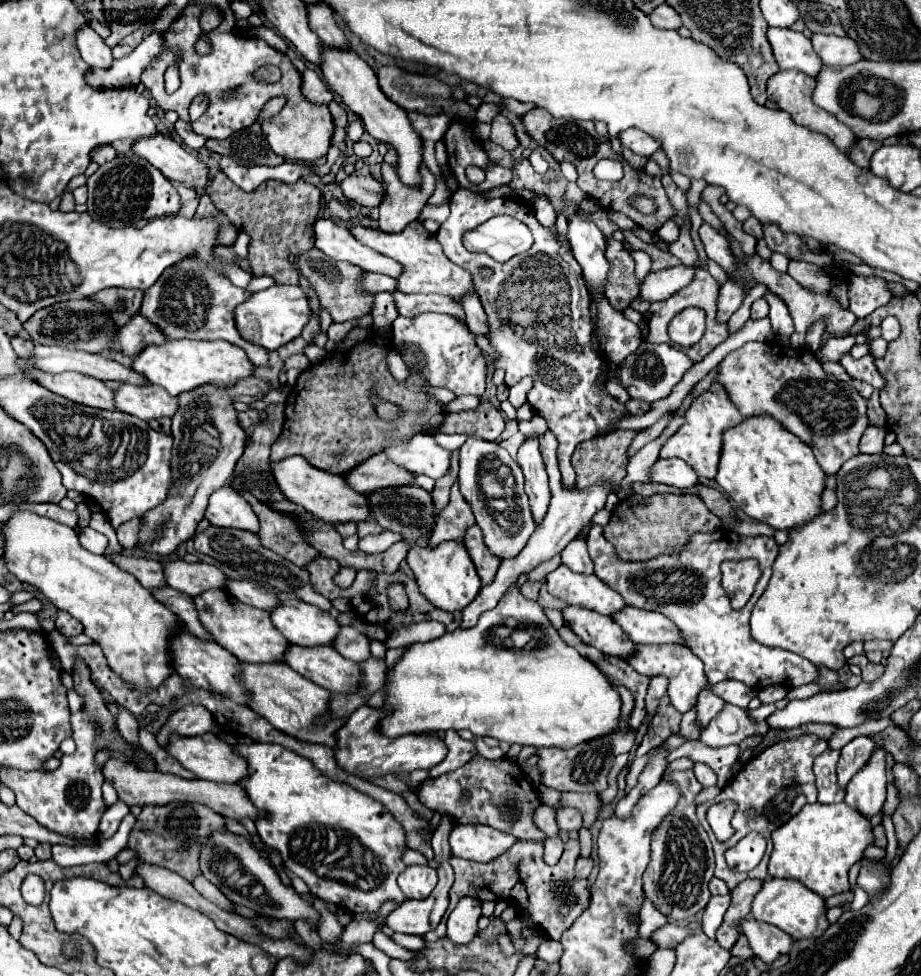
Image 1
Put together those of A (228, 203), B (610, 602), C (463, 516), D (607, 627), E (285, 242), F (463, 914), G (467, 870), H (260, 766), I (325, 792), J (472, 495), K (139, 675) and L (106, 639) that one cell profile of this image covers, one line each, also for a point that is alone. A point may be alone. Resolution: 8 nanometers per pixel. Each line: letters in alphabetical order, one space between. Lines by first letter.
A E
B
C
D
F
G
H I
J
K L

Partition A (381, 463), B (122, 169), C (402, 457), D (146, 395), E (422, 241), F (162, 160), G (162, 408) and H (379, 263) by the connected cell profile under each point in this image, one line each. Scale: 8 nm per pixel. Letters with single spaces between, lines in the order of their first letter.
A
B
C
D G
E
F
H

